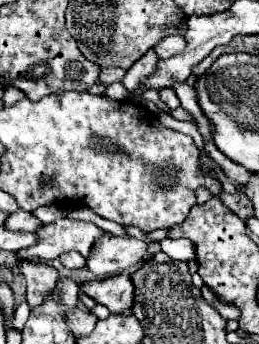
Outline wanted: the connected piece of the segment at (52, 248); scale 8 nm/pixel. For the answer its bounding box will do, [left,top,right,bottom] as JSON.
[17,218,105,262]

